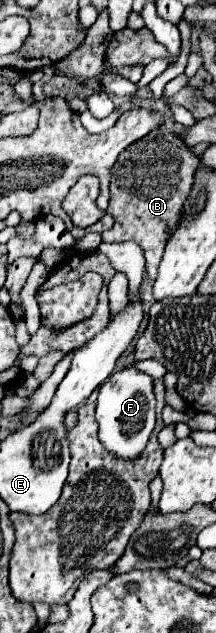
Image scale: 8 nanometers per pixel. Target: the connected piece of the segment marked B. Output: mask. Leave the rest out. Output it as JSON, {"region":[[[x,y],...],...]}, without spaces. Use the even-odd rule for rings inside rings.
{"region":[[[158,126],[148,132],[142,140],[122,152],[112,168],[110,182],[110,204],[108,214],[114,218],[114,226],[102,232],[104,242],[134,240],[146,258],[146,276],[156,280],[158,264],[170,232],[178,226],[182,204],[192,188],[192,176],[200,166],[200,158],[186,150],[168,128]]]}

